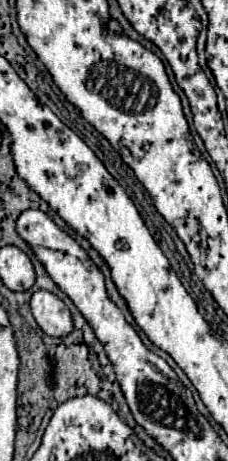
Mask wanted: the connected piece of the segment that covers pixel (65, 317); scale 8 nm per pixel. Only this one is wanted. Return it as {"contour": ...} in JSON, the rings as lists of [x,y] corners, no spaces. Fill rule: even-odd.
{"contour":[[[36,291],[30,299],[30,309],[46,335],[64,337],[72,331],[72,317],[68,307],[50,291]]]}

